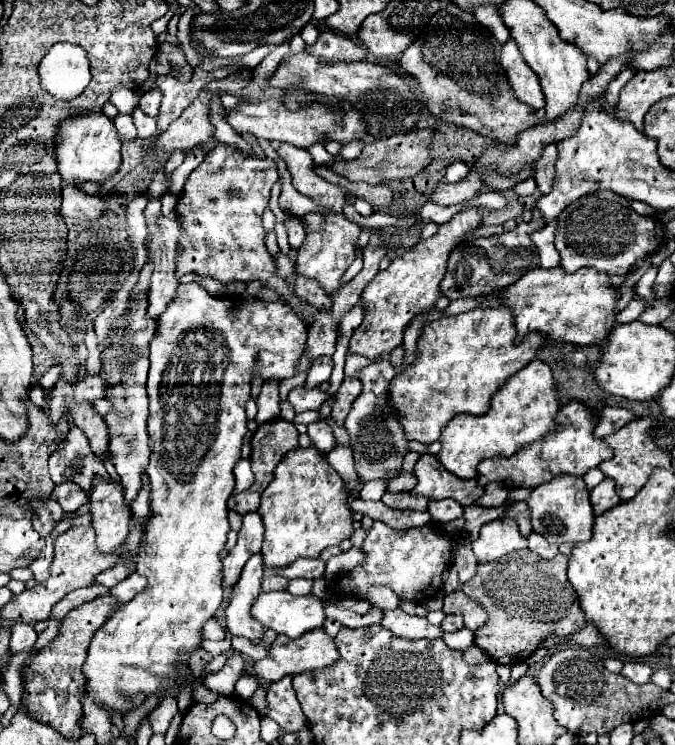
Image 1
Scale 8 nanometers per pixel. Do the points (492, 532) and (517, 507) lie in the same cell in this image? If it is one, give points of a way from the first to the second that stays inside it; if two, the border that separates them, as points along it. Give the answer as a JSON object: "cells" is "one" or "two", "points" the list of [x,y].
{"cells":"two","points":[[503,517],[505,519],[514,520],[514,522],[516,522],[516,524],[518,525],[520,534],[524,538],[527,538]]}

